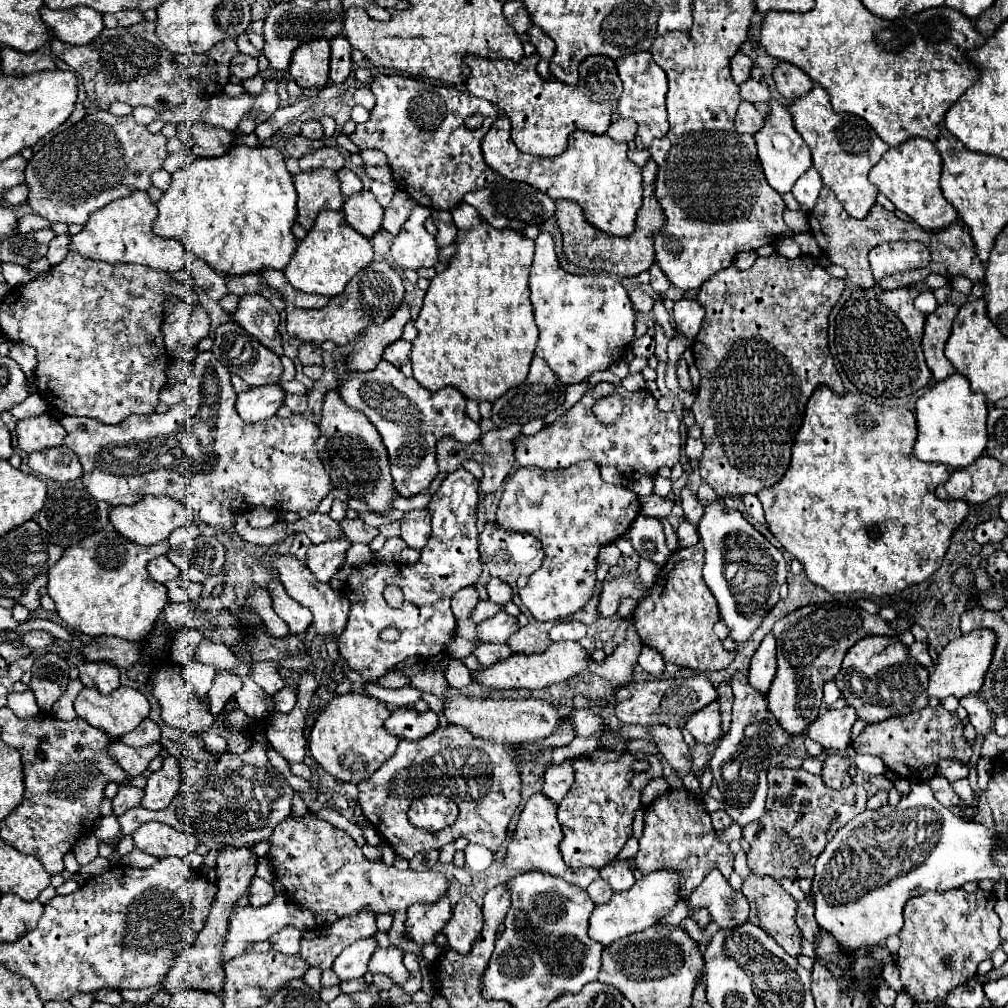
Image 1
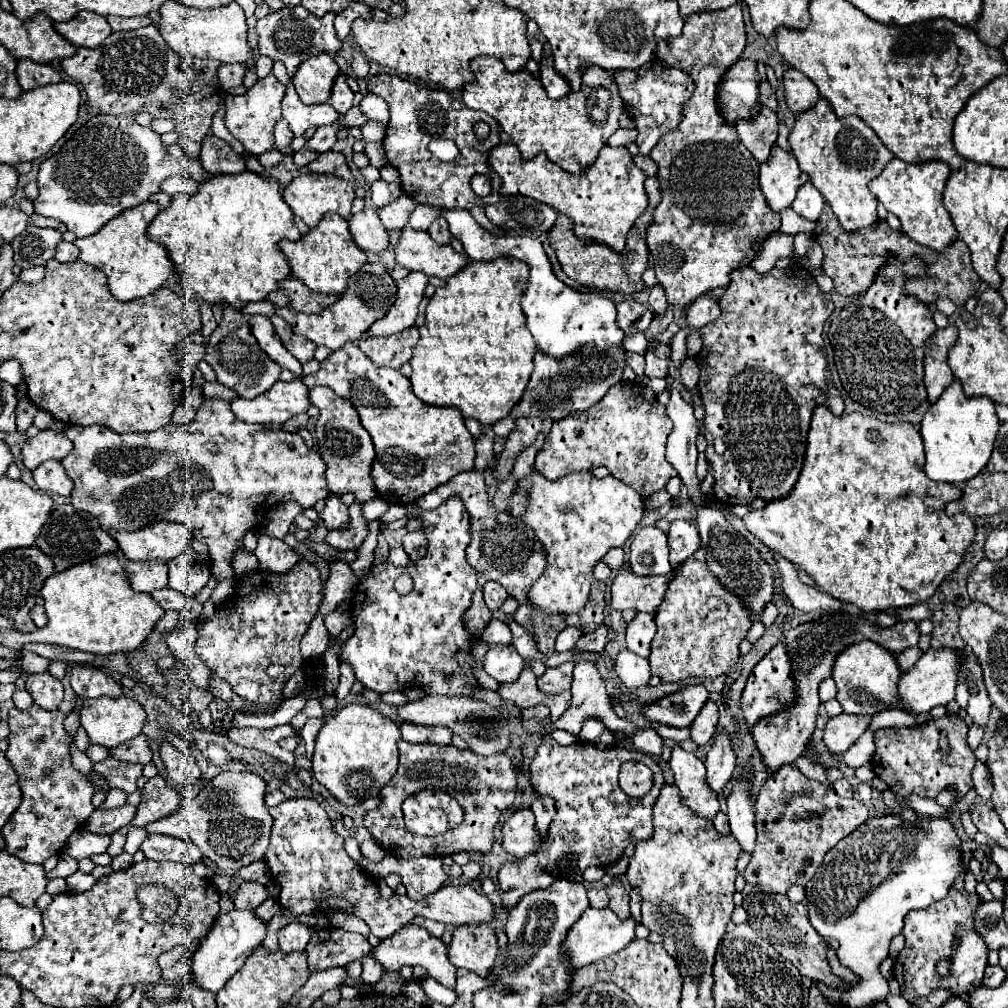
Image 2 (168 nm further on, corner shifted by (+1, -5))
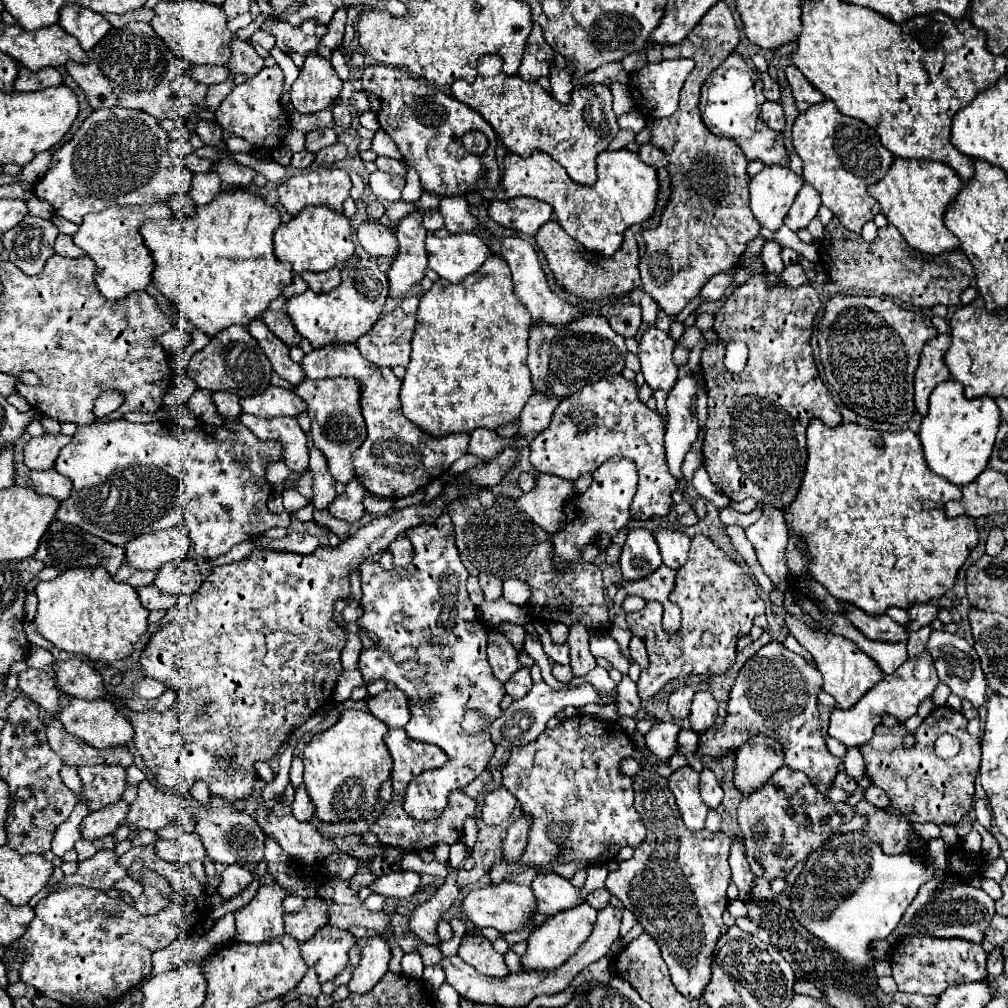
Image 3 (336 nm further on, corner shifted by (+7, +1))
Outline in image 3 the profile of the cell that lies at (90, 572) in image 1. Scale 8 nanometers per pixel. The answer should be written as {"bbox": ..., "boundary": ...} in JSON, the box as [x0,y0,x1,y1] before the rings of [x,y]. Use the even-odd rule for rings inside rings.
{"bbox":[34,566,148,662],"boundary":[[[102,566],[64,570],[50,582],[38,582],[36,596],[38,596],[38,612],[34,624],[38,632],[46,640],[50,640],[56,648],[74,654],[84,654],[90,660],[114,662],[130,656],[140,636],[144,636],[148,630],[148,610],[142,608],[136,590],[130,584],[116,584]]]}

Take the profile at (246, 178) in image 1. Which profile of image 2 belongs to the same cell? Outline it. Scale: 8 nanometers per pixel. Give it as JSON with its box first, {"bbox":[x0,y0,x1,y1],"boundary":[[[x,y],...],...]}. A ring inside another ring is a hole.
{"bbox":[146,170,300,310],"boundary":[[[246,170],[244,174],[212,176],[208,182],[200,184],[196,196],[174,196],[170,206],[162,210],[148,226],[146,236],[162,246],[166,246],[178,276],[180,286],[188,296],[198,296],[208,304],[228,304],[234,310],[242,310],[250,302],[266,300],[270,292],[280,290],[278,282],[290,276],[290,264],[286,256],[278,250],[282,238],[300,238],[294,226],[294,214],[282,200],[280,186],[274,178],[254,174]]]}

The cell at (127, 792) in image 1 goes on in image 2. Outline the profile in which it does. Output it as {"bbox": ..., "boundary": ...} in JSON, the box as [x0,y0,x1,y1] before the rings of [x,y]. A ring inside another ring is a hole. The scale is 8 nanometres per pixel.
{"bbox":[86,804,136,834],"boundary":[[[124,804],[114,810],[96,810],[88,818],[86,828],[94,834],[112,834],[118,828],[126,826],[134,816],[136,816],[136,806],[130,806],[130,804]]]}

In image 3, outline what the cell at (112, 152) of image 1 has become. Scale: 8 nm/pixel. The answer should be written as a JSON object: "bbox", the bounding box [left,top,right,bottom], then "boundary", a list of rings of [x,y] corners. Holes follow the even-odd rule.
{"bbox":[34,108,192,224],"boundary":[[[100,108],[94,110],[72,138],[52,156],[44,178],[34,186],[40,200],[52,204],[54,214],[74,224],[90,212],[100,212],[112,206],[142,206],[164,202],[170,194],[188,192],[192,174],[178,172],[168,154],[168,132],[162,130],[156,118],[140,110]]]}

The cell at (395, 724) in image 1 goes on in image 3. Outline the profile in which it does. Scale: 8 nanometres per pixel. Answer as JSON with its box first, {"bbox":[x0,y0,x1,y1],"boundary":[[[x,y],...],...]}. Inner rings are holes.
{"bbox":[358,512,504,822],"boundary":[[[442,512],[434,524],[410,528],[406,536],[416,550],[406,568],[384,570],[376,560],[366,560],[360,566],[364,590],[360,606],[364,612],[358,618],[362,628],[358,632],[362,640],[358,670],[364,682],[366,678],[432,678],[432,700],[424,706],[414,706],[412,718],[404,728],[412,740],[436,744],[448,754],[446,766],[416,776],[406,790],[404,812],[416,822],[430,822],[444,812],[452,790],[468,786],[488,766],[494,754],[488,726],[468,736],[462,732],[460,720],[466,710],[478,708],[490,724],[502,712],[498,704],[504,696],[504,684],[494,678],[486,660],[488,632],[468,598],[468,570],[460,560],[448,512]]]}

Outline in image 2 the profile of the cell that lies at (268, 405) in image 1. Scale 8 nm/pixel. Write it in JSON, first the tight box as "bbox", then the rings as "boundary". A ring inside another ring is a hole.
{"bbox":[230,378,310,426],"boundary":[[[296,378],[292,382],[278,380],[272,386],[272,390],[260,394],[254,400],[234,398],[230,406],[236,418],[244,422],[280,426],[290,416],[306,412],[310,408],[310,398],[308,398],[308,388],[304,386],[304,382]]]}

